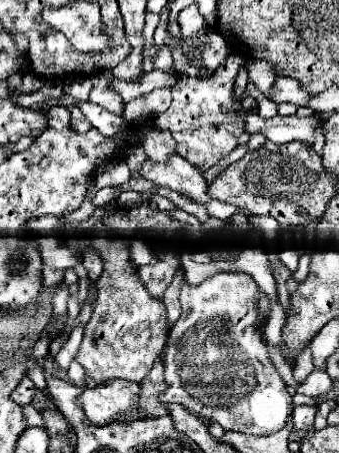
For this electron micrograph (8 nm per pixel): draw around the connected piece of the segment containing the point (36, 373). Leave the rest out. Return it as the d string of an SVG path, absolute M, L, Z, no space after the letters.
M34 366L30 372L29 372L29 378L34 382L36 388L42 390L45 395L49 398L49 395L47 393L46 387L47 383L45 381L45 378L43 376L43 371L41 367Z

